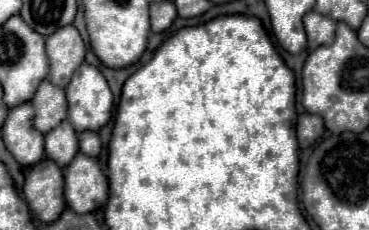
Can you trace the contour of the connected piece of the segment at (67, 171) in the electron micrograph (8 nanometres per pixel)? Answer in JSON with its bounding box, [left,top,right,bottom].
[64,152,108,214]

